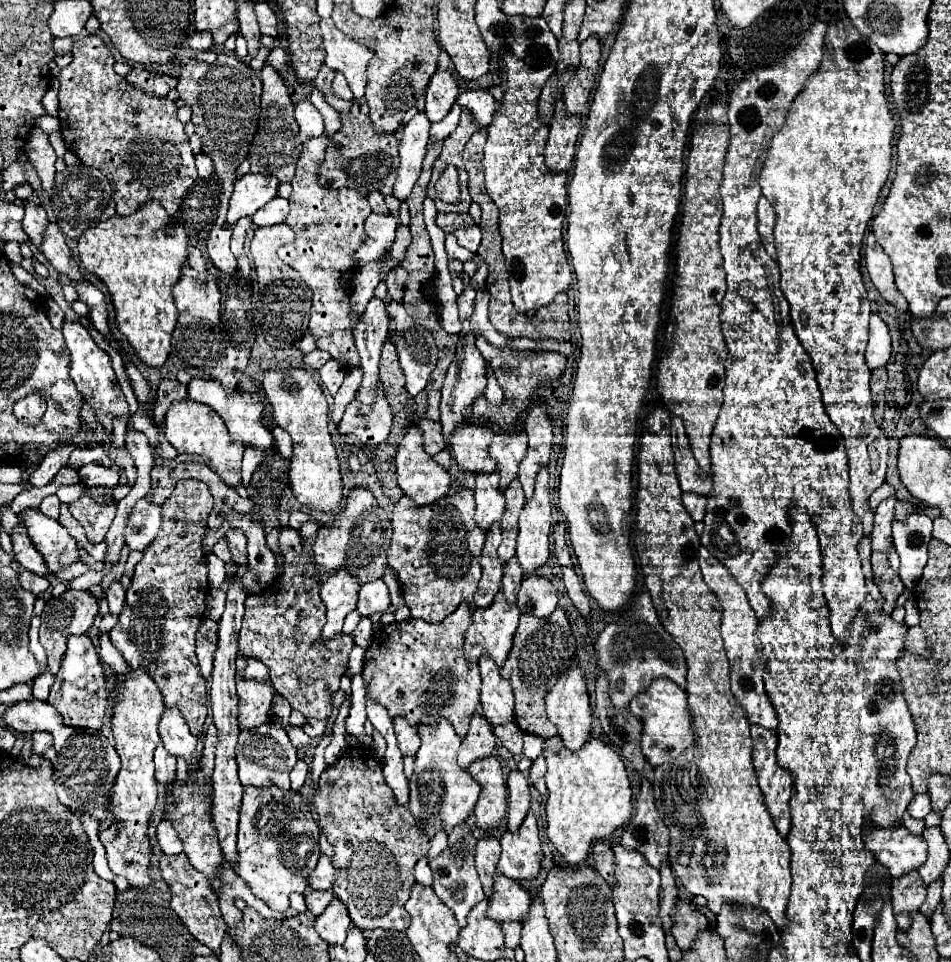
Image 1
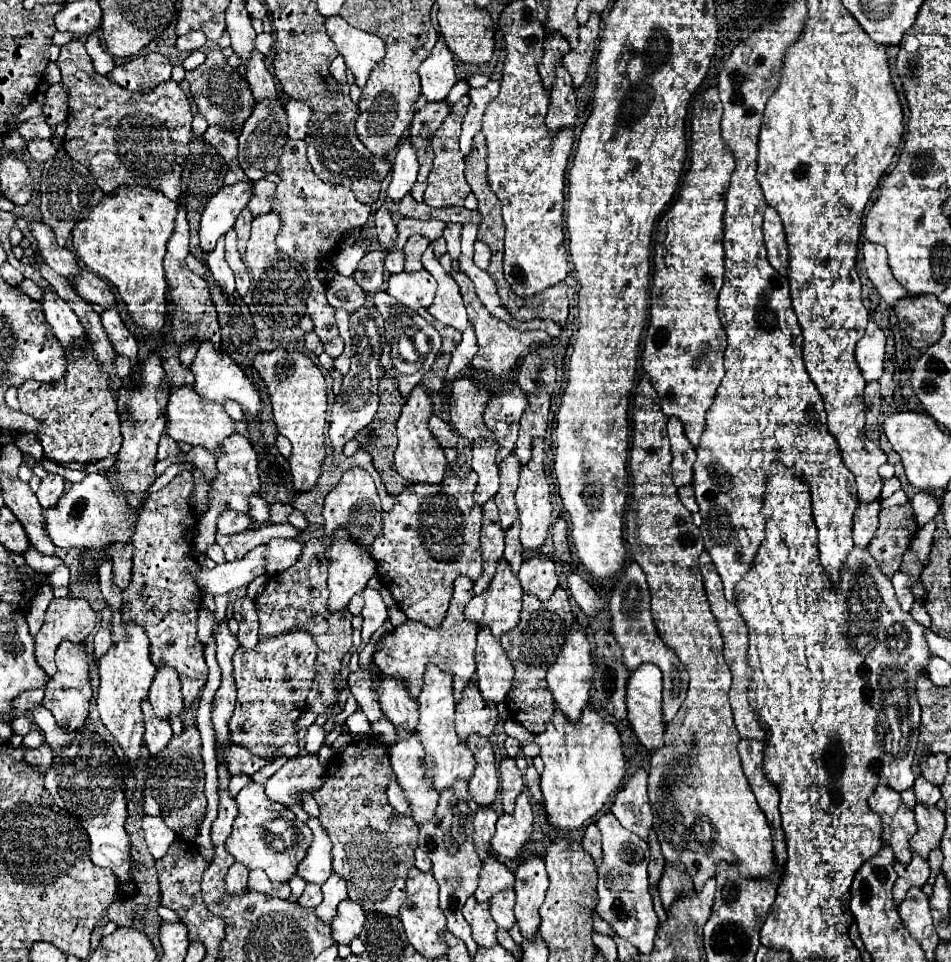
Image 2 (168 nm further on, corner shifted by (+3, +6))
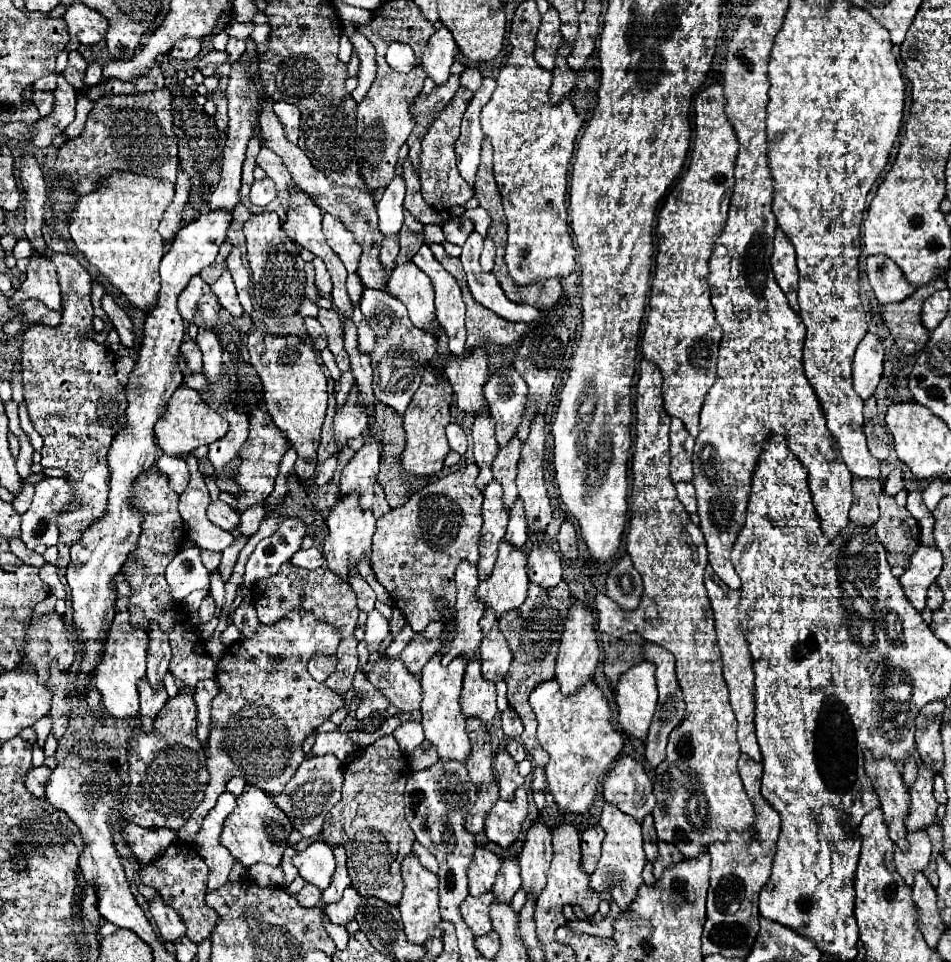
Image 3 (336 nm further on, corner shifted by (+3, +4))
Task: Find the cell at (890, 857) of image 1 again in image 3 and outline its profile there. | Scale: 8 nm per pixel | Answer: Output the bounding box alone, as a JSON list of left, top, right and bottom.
[865,751,909,851]

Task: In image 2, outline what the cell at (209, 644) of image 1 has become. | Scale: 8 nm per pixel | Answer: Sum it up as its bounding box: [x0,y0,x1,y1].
[197,607,215,643]

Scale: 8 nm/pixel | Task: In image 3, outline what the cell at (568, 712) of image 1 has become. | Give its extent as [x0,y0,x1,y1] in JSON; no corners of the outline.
[555,603,599,695]

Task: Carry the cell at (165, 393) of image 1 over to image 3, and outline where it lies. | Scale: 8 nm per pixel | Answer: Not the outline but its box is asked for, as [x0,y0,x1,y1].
[179,339,203,375]

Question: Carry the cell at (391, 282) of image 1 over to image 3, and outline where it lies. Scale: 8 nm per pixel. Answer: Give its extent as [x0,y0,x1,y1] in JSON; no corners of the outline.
[395,211,424,265]

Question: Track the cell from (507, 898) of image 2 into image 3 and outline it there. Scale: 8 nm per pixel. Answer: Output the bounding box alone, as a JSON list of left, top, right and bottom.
[493,859,521,903]

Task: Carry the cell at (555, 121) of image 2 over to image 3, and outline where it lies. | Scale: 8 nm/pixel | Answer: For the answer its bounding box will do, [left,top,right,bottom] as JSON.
[549,43,575,105]

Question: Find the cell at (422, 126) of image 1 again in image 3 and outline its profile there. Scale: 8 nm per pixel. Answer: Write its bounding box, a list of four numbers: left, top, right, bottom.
[377,175,405,235]

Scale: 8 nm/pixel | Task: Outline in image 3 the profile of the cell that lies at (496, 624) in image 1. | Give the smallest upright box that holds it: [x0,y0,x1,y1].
[477,543,527,619]

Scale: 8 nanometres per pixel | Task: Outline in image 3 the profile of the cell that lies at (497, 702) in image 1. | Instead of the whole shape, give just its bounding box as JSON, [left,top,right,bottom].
[479,609,513,683]

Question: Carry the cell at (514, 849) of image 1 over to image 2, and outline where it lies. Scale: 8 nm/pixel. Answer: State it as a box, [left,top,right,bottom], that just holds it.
[491,793,533,859]

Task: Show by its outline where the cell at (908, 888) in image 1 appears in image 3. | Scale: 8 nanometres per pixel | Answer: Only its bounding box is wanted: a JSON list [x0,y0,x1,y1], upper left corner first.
[895,831,931,887]

